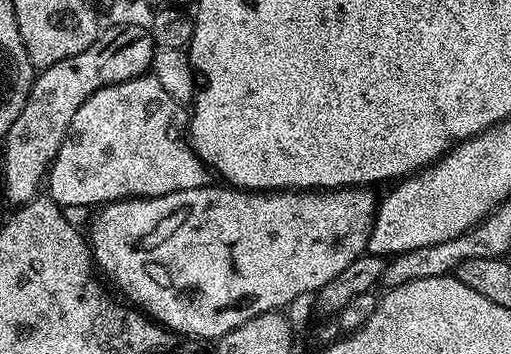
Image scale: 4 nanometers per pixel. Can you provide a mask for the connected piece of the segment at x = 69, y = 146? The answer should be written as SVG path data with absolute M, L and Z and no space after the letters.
M151 74L99 88L86 98L86 102L82 102L82 106L78 106L78 114L74 114L68 123L66 138L48 170L47 195L55 204L68 210L70 207L84 208L87 204L100 206L114 200L161 196L205 187L209 183L210 172L192 149L186 135L189 119L185 105L166 94Z

